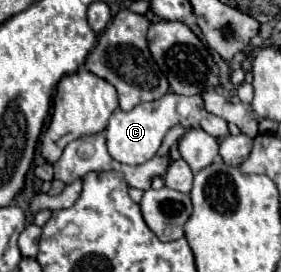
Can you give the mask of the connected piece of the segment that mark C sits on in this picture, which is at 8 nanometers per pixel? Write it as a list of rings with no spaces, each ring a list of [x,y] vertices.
[[[166,93],[166,95],[162,95],[162,99],[136,105],[132,111],[116,109],[110,117],[108,127],[106,127],[108,151],[120,163],[140,165],[140,163],[144,163],[144,161],[148,161],[156,155],[156,151],[162,145],[166,133],[174,125],[182,125],[184,129],[200,127],[214,137],[226,137],[228,135],[228,123],[222,117],[208,113],[204,109],[204,101],[202,101],[200,95],[184,97],[184,95],[176,95],[176,93]]]

